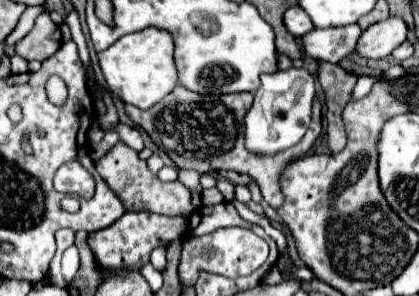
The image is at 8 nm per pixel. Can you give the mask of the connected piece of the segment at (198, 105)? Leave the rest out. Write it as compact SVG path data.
M177 85L169 95L165 95L165 99L161 99L151 109L143 111L133 105L125 105L125 113L135 125L139 125L147 131L151 141L163 153L167 153L179 169L193 169L199 175L209 173L209 167L211 167L211 171L243 169L237 173L251 175L257 181L257 185L261 187L265 201L271 207L279 207L283 201L283 195L279 191L279 175L289 165L291 159L297 159L303 153L307 153L311 149L311 145L315 143L315 139L319 137L319 133L321 133L321 103L315 99L313 121L297 147L287 149L287 153L277 153L273 157L249 157L249 153L245 153L245 147L243 147L243 133L245 133L243 117L251 103L253 103L251 93L199 95L199 93L187 91L181 85Z

